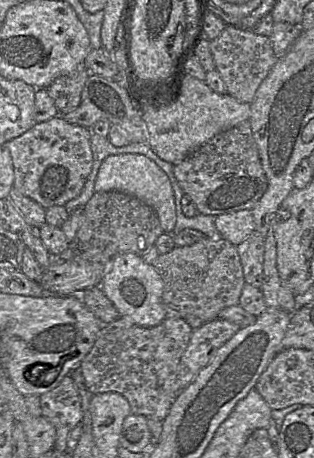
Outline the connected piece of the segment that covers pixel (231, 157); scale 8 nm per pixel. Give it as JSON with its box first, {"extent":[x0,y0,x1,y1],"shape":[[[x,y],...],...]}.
{"extent":[174,120,268,216],"shape":[[[248,120],[220,132],[174,165],[174,176],[184,195],[196,205],[198,213],[219,216],[251,210],[268,188],[258,147]]]}

